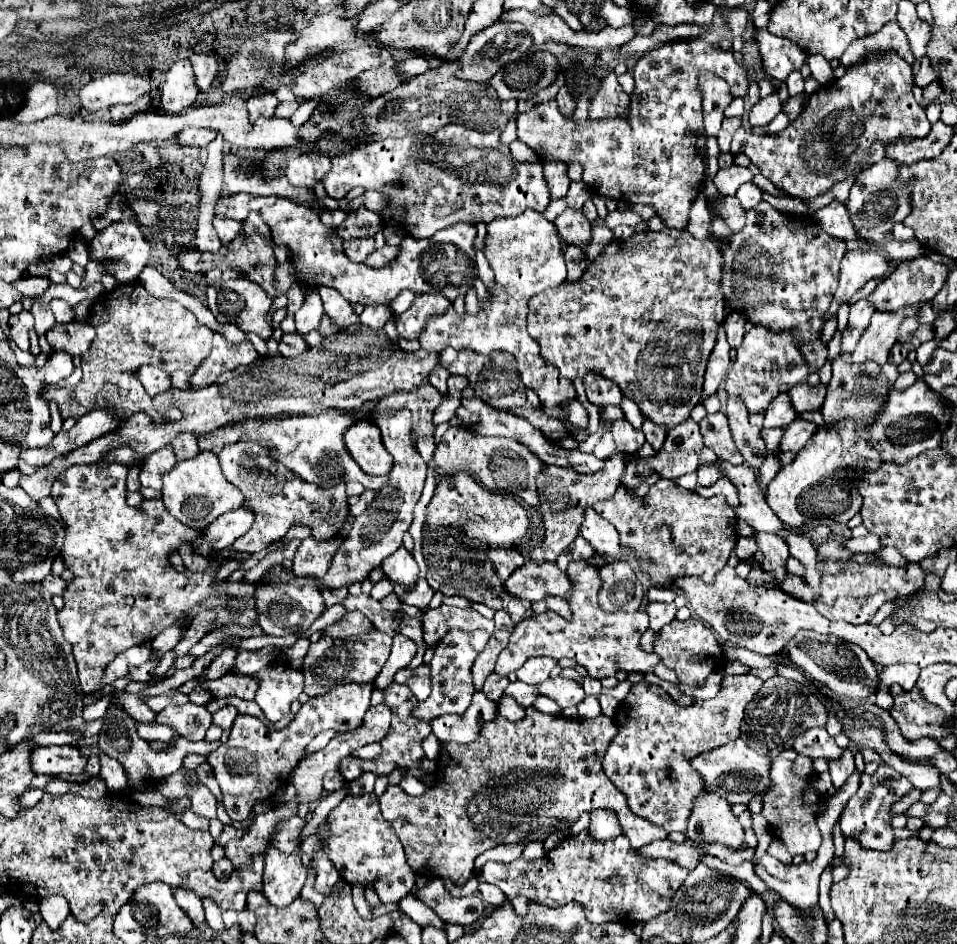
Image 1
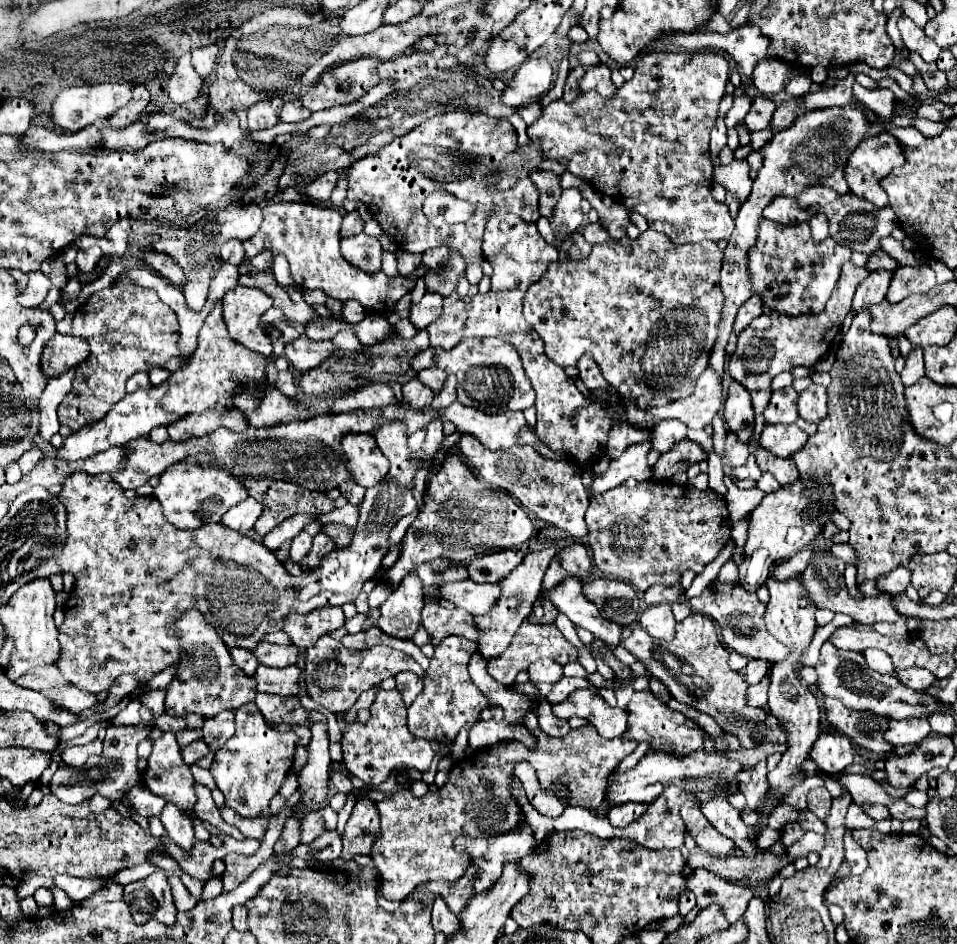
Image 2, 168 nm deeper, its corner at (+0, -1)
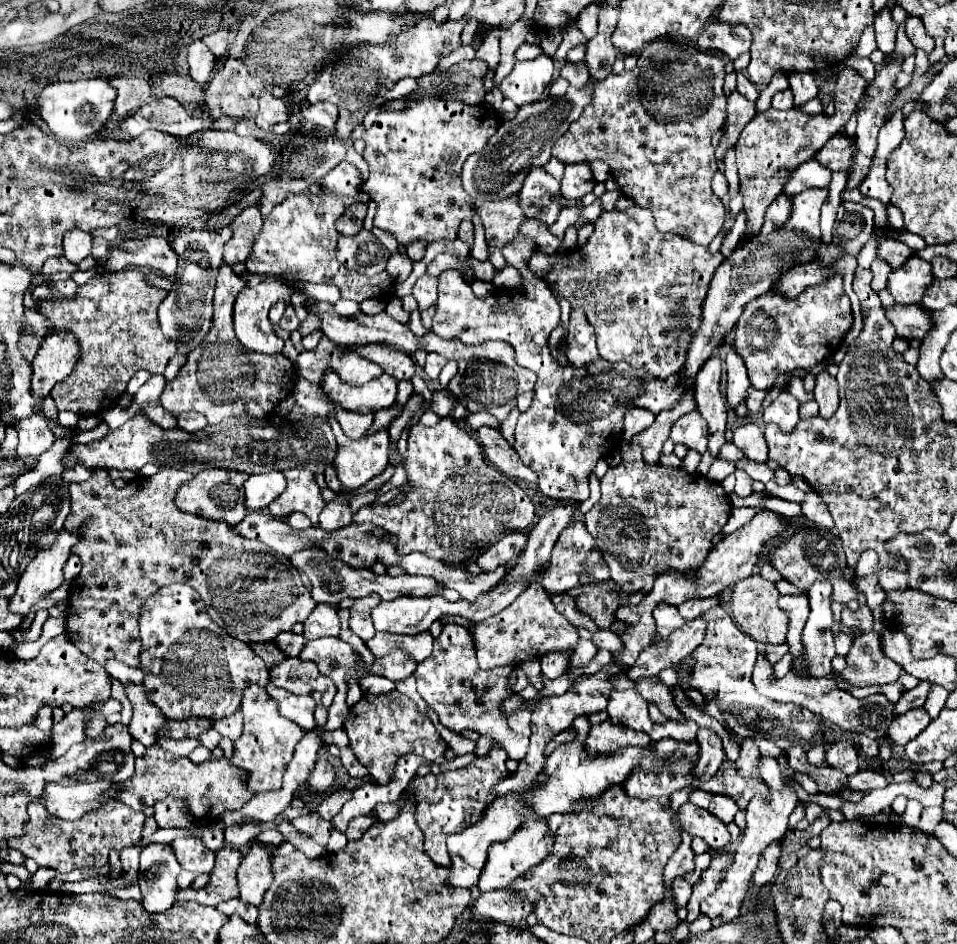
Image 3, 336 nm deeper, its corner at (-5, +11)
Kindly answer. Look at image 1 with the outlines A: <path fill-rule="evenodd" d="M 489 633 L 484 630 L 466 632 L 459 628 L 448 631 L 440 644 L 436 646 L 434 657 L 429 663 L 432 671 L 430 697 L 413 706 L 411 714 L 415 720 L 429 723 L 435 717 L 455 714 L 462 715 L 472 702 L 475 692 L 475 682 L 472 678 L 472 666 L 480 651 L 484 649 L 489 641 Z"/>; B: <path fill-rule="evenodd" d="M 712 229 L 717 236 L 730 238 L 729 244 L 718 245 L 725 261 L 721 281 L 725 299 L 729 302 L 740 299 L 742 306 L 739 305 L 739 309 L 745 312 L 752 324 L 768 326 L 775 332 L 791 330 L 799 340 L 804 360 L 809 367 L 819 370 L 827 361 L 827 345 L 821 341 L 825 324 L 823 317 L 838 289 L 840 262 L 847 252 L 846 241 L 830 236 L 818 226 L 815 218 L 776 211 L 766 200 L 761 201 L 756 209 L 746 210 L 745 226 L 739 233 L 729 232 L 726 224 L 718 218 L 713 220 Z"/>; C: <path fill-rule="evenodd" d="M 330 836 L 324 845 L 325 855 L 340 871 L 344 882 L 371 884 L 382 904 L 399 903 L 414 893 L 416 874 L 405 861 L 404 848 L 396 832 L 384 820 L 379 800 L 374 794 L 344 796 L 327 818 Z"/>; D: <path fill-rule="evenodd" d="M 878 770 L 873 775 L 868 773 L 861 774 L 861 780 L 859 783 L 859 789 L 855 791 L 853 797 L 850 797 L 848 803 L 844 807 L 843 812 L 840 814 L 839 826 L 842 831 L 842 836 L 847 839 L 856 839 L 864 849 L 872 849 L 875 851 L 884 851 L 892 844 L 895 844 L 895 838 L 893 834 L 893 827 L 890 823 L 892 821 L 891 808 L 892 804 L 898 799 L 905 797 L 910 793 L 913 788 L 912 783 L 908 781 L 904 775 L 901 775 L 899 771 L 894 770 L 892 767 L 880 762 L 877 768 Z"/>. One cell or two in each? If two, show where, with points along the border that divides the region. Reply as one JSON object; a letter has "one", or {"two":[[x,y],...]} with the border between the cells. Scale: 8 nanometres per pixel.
{"A":"one","B":"one","C":"one","D":"one"}

